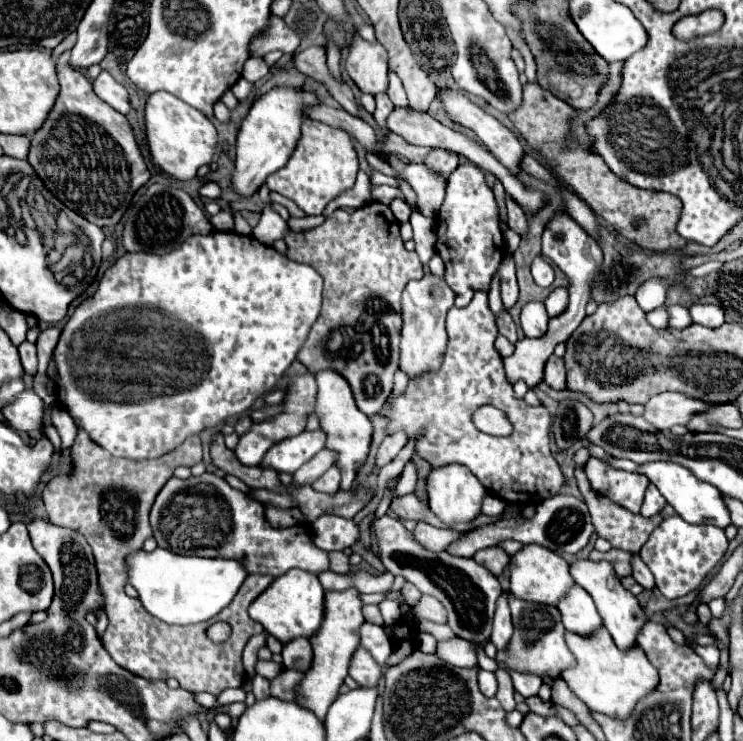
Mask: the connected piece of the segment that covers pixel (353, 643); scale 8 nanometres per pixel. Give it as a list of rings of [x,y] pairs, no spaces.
[[[343,590],[343,592],[325,592],[325,606],[327,606],[327,618],[323,620],[321,632],[311,638],[311,646],[315,650],[315,662],[311,664],[311,670],[305,672],[303,686],[299,686],[299,694],[303,698],[297,698],[301,706],[307,706],[313,710],[321,720],[327,714],[327,708],[333,704],[333,700],[339,694],[339,686],[343,684],[349,662],[353,652],[359,648],[359,630],[363,626],[363,614],[361,614],[361,600],[357,590]]]

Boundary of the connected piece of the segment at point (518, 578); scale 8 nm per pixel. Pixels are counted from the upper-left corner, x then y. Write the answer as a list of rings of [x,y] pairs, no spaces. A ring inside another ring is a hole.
[[[527,544],[515,556],[511,556],[509,570],[511,570],[511,594],[515,598],[527,600],[527,602],[555,606],[575,584],[575,580],[569,572],[569,564],[559,554],[547,550],[539,544]]]

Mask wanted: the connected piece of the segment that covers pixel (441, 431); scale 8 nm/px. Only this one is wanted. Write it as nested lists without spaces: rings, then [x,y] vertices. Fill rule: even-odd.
[[[477,290],[473,300],[469,302],[469,306],[465,308],[451,308],[447,314],[447,334],[449,334],[449,344],[447,344],[447,352],[445,352],[445,360],[443,366],[437,372],[431,374],[423,374],[423,378],[419,378],[417,382],[409,382],[405,394],[401,394],[397,400],[383,406],[381,412],[389,412],[389,428],[387,432],[393,434],[397,430],[405,430],[409,436],[417,434],[421,428],[427,430],[427,436],[419,438],[415,450],[433,466],[433,468],[441,468],[447,464],[463,464],[467,466],[487,488],[489,494],[499,496],[501,500],[505,500],[507,504],[513,506],[537,506],[539,502],[553,498],[559,494],[559,490],[567,484],[567,478],[563,474],[563,470],[559,468],[557,460],[551,454],[549,448],[549,432],[551,432],[551,416],[549,410],[545,406],[527,406],[523,400],[513,396],[513,386],[503,378],[503,364],[501,364],[501,356],[495,350],[493,342],[497,336],[497,326],[495,326],[495,318],[487,306],[487,292]],[[491,404],[499,410],[503,410],[509,418],[509,422],[513,424],[513,432],[505,438],[497,438],[497,436],[489,436],[483,434],[475,428],[471,416],[479,406]]]

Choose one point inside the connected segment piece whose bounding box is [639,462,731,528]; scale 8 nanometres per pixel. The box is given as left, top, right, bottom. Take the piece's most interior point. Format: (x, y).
(697, 502)

